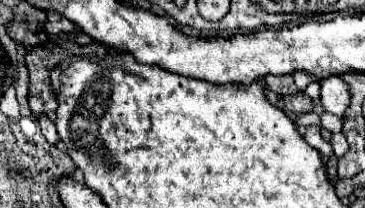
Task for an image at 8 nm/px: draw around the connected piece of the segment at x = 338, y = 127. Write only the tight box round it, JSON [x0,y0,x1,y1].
[320,113,343,133]

